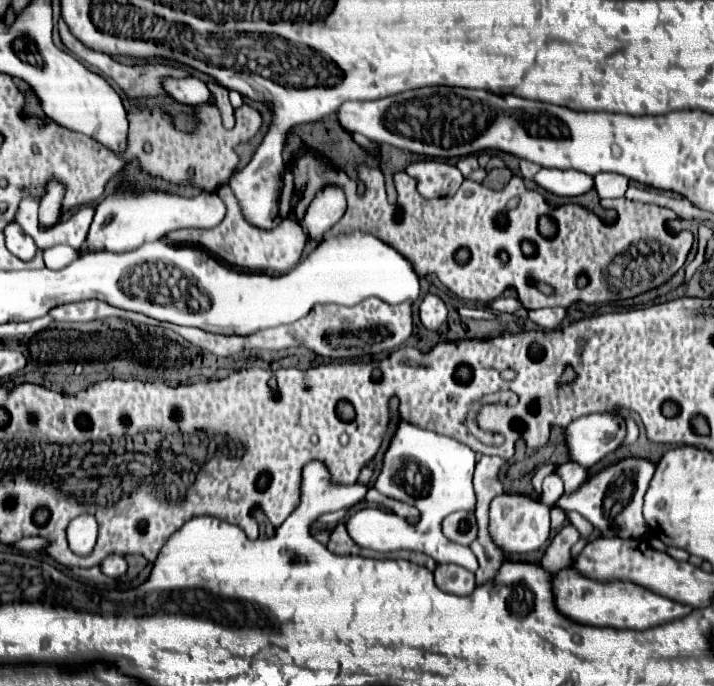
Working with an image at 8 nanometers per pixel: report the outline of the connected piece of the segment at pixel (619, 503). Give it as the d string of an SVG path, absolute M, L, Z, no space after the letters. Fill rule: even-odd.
M639 456L623 458L593 474L589 480L585 480L581 488L577 488L577 492L563 494L554 505L565 512L579 512L581 516L589 518L589 522L601 532L613 528L619 532L619 538L639 538L643 532L647 532L647 524L643 520L641 508L653 472L655 472L655 464L649 462L647 458L639 458Z

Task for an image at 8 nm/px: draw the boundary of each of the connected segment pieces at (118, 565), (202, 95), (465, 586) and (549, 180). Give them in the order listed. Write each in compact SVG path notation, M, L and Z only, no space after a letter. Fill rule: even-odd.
M107 556L105 562L101 564L101 570L109 578L121 578L127 572L127 562L121 556Z
M167 78L165 80L165 90L181 104L189 104L189 106L199 106L211 100L211 92L207 88L207 84L203 84L199 78Z
M439 564L435 568L435 584L439 590L457 596L469 596L477 586L475 574L457 564Z
M541 168L533 180L543 190L557 194L557 196L565 196L565 198L581 196L593 188L593 178L585 176L583 172L577 172L577 170Z

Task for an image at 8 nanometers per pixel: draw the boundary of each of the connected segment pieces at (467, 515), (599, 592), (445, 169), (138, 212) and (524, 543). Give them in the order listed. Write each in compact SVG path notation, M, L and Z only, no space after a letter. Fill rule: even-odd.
M453 512L443 520L443 534L457 544L469 546L477 538L477 522L473 512Z
M573 566L553 574L553 590L555 590L555 608L559 608L559 612L569 620L585 626L645 630L645 628L653 628L653 626L683 618L693 610L685 604L673 602L633 582L623 582L623 580L599 582L599 580L587 578L581 572L577 572Z
M439 160L413 162L405 172L417 182L417 192L423 198L453 196L463 182L463 174L455 166Z
M119 186L113 194L99 202L89 234L79 248L79 254L89 250L129 252L145 242L159 240L179 228L213 228L225 218L225 204L215 192L201 192L195 198L181 198L169 192L133 192L129 186Z
M553 470L553 490L545 488L539 500L531 500L521 494L501 494L491 500L489 506L489 534L497 548L505 554L527 554L541 548L549 538L549 510L561 496L561 478Z

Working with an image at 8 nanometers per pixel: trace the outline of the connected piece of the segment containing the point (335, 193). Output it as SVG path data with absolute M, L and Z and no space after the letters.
M337 186L323 188L307 208L307 214L301 222L303 232L309 238L321 238L329 228L333 228L341 220L341 216L345 214L345 208L347 208L347 202L341 188Z

